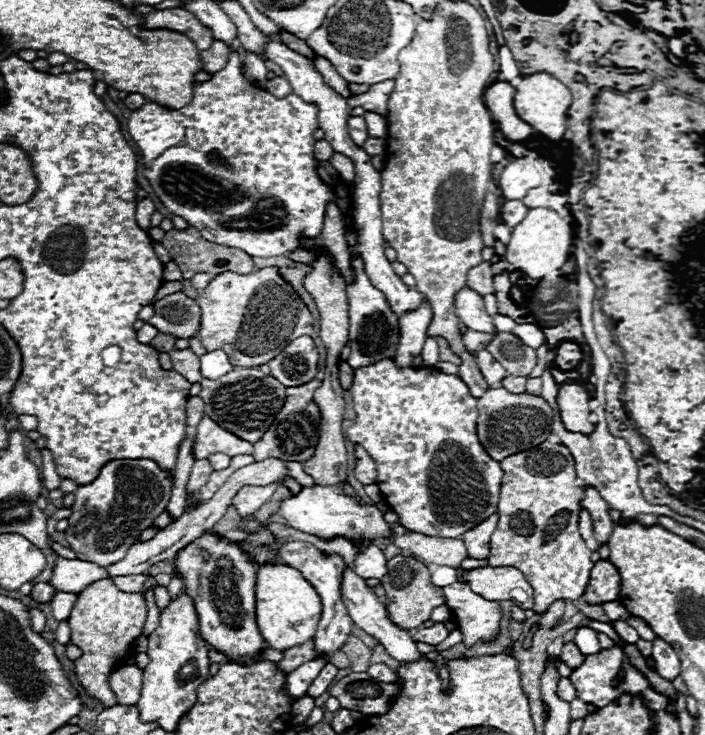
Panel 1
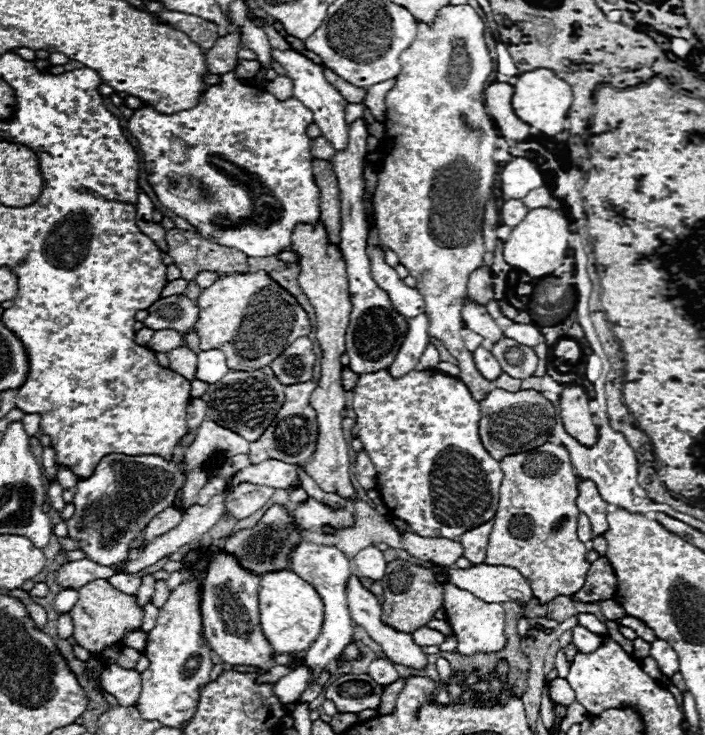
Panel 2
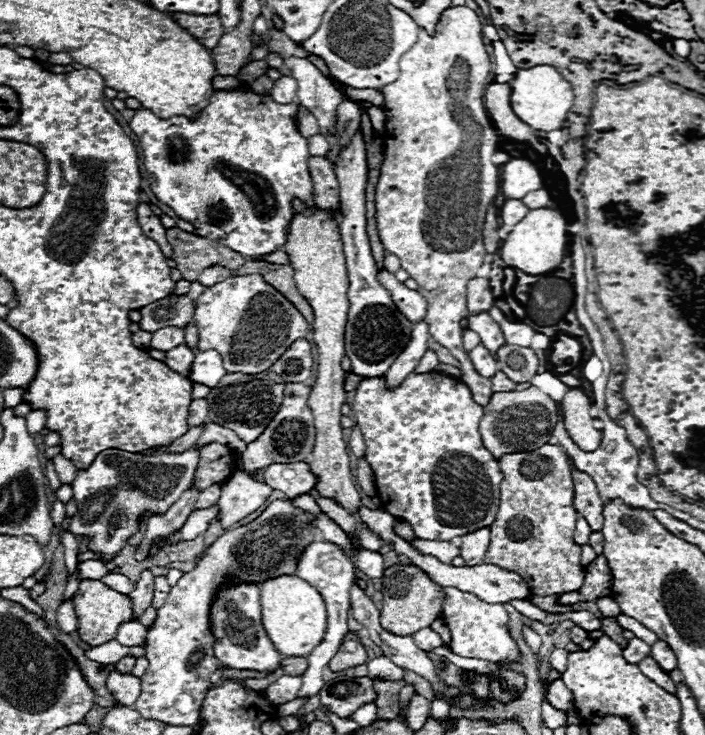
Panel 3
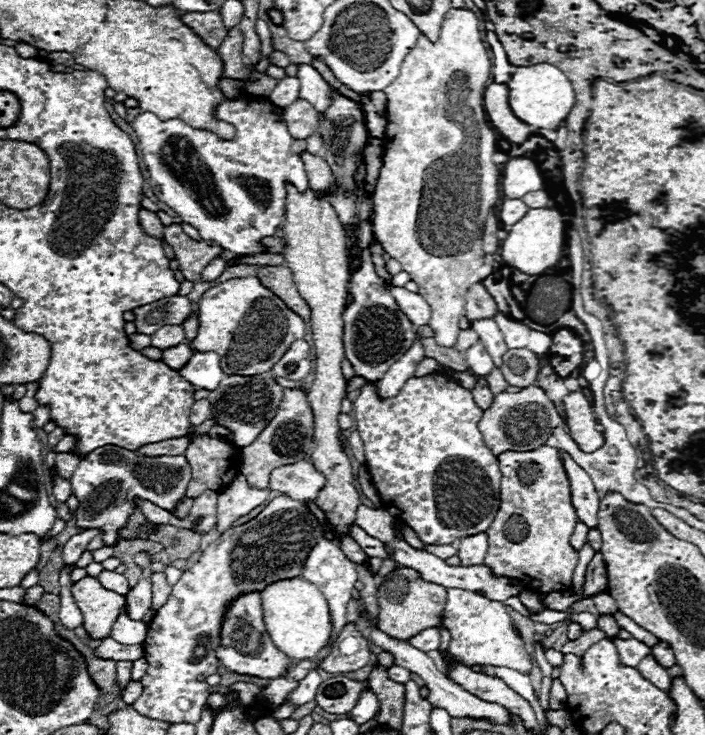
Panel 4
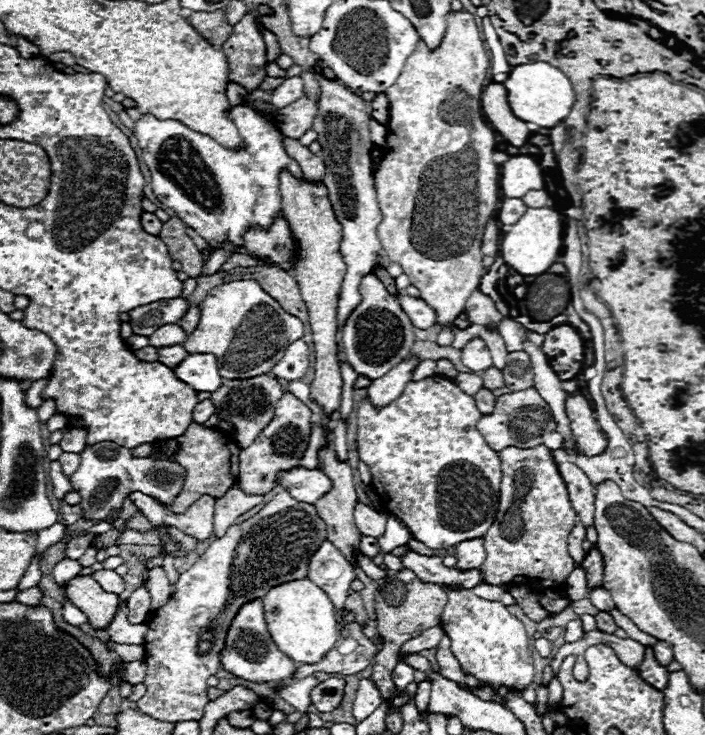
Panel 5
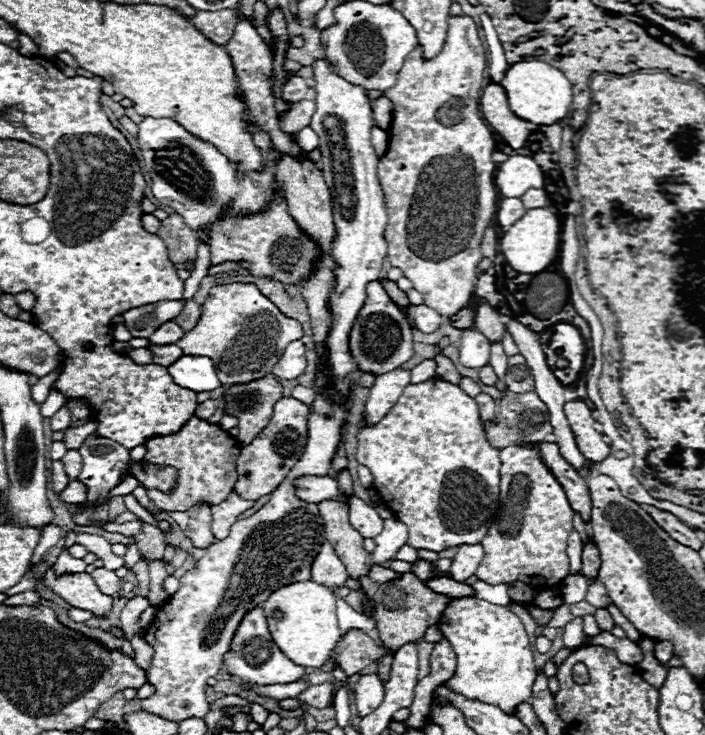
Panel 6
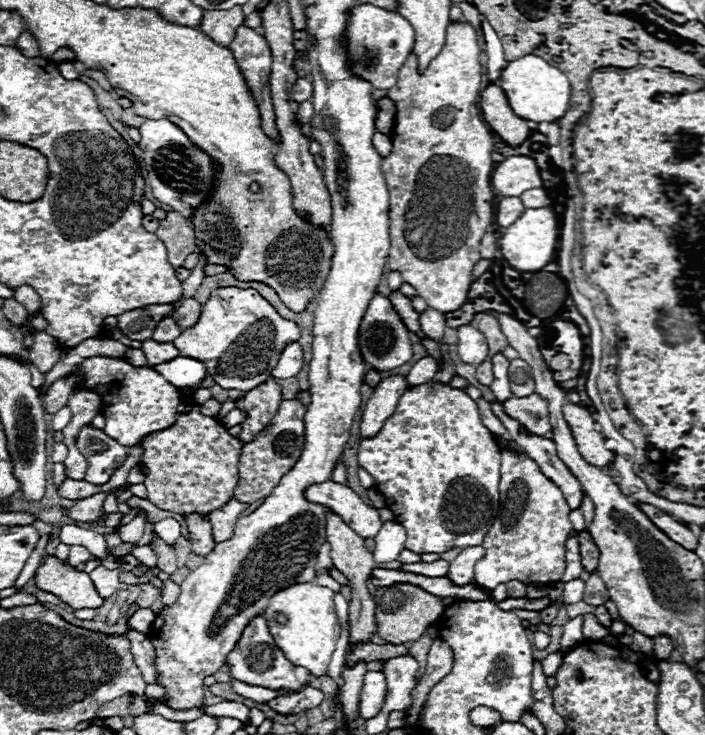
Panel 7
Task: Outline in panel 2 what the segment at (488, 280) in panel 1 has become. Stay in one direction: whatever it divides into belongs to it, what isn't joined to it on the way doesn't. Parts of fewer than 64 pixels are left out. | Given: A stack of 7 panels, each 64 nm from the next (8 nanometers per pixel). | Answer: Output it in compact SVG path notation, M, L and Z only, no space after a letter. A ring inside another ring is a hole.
M482 266L482 268L474 270L474 274L470 274L470 278L468 278L468 296L478 304L488 304L488 300L494 298L492 276L490 276L488 266Z

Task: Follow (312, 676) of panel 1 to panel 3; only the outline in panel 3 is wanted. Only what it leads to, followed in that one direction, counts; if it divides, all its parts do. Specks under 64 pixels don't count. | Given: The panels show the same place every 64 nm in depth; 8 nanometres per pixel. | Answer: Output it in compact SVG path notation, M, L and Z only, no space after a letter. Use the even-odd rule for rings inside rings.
M286 674L286 676L278 678L274 684L270 684L266 688L266 694L270 700L274 700L276 706L280 706L280 704L286 704L286 702L298 698L300 686L302 686L302 676L288 676Z

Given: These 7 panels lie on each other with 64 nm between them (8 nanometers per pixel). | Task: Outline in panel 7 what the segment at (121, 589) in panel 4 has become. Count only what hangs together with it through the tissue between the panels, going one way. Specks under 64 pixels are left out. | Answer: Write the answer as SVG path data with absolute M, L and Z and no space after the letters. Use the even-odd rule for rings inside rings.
M98 566L96 570L90 572L90 578L102 598L110 598L118 592L118 586L120 586L118 574L120 574L120 570L108 570L104 566Z

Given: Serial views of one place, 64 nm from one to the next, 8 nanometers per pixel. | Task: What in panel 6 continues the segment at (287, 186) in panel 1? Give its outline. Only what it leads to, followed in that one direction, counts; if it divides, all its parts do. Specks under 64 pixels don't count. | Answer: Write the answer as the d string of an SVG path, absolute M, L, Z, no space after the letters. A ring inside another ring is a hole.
M146 116L138 124L138 144L144 156L144 164L150 174L150 188L158 202L174 208L182 220L202 234L202 230L222 218L222 206L228 206L232 214L258 214L266 210L266 204L272 200L274 192L274 166L282 156L280 150L274 148L272 138L258 128L252 120L248 124L248 132L252 134L254 144L262 152L262 172L248 172L246 176L236 176L236 162L228 160L218 152L214 144L208 144L196 136L192 136L186 128L170 118L150 118Z

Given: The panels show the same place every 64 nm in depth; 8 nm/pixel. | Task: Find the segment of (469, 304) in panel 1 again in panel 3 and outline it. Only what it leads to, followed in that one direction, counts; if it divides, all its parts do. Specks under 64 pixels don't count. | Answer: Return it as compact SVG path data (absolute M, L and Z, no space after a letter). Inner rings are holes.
M488 312L468 314L468 316L466 316L466 322L468 322L468 328L474 330L474 332L482 338L482 344L484 344L484 346L490 350L490 354L494 356L494 352L504 344L504 334L502 334L498 322L494 322Z

